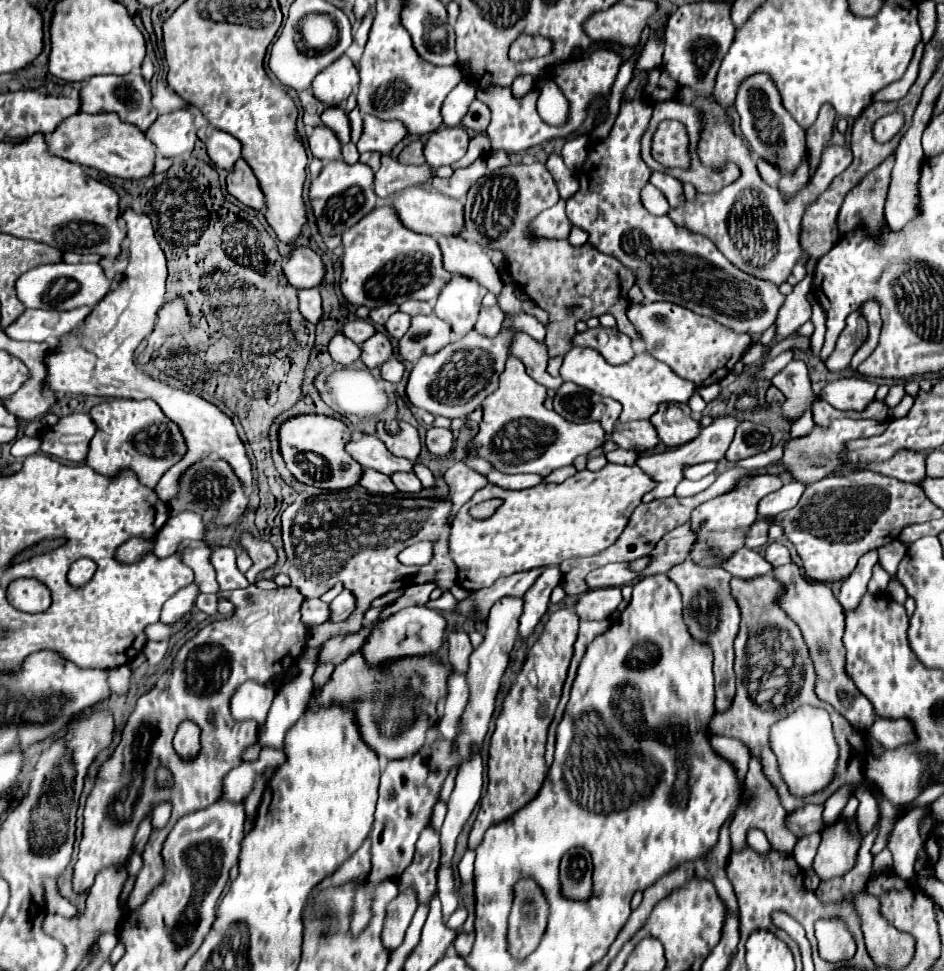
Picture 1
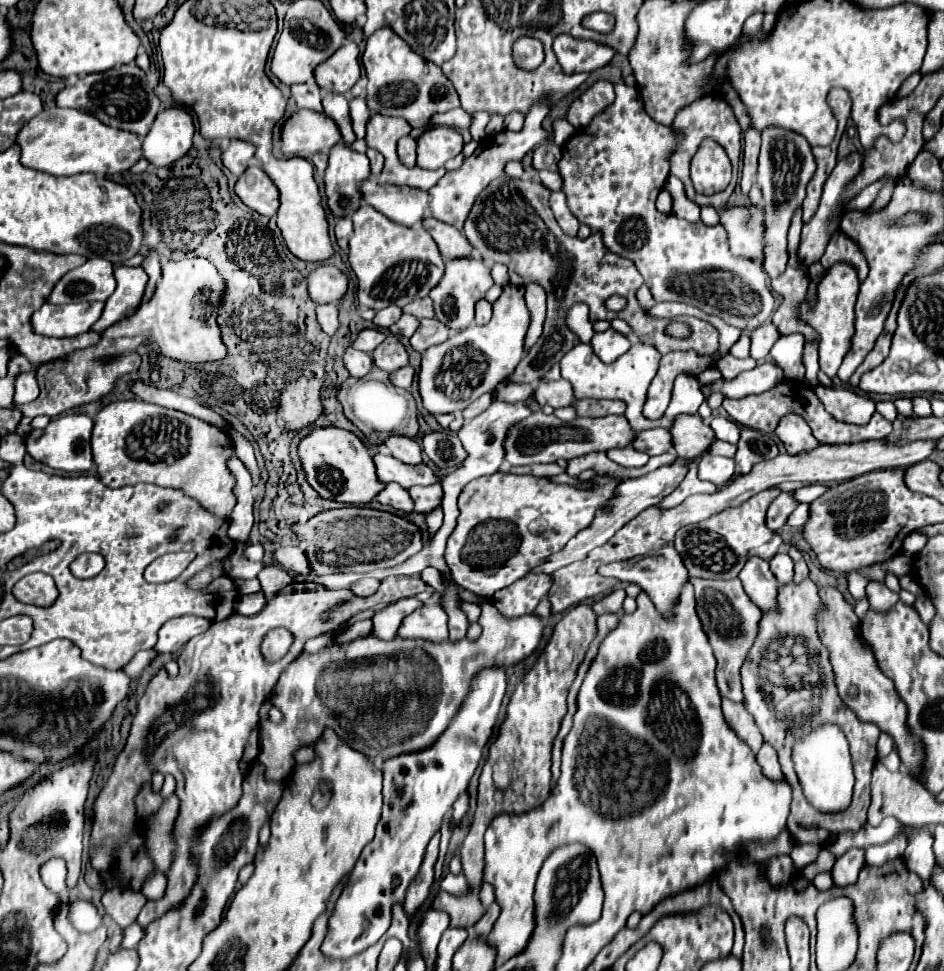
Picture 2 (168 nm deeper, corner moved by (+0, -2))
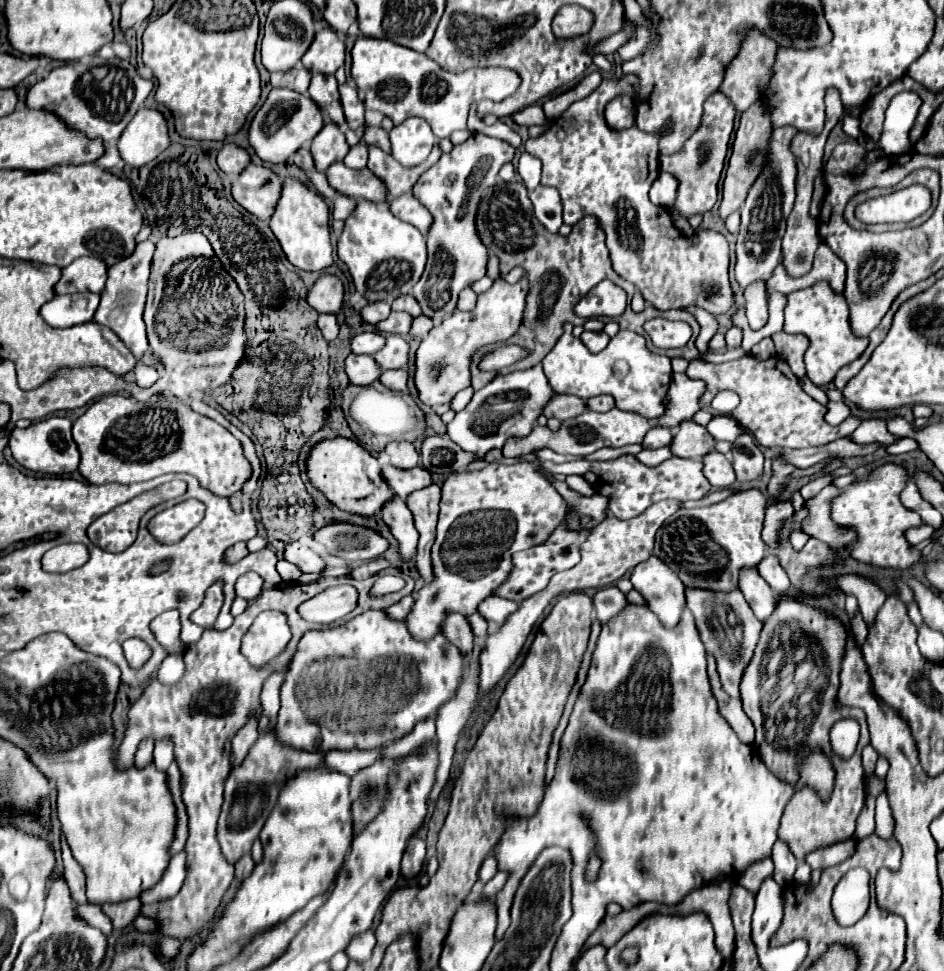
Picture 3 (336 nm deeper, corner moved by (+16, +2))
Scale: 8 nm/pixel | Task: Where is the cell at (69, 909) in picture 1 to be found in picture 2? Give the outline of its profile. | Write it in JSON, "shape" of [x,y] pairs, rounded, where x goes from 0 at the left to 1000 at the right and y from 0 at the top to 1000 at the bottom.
{"shape":[[[83,927],[75,931],[73,947],[85,960],[97,960],[110,952],[104,935],[93,927]]]}

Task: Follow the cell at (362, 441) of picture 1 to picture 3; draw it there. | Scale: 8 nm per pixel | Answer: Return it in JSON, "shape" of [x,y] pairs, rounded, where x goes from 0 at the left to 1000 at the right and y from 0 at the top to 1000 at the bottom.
{"shape":[[[405,478],[405,490],[407,490],[409,498],[417,505],[417,509],[422,509],[426,515],[430,515],[430,511],[434,507],[445,505],[458,496],[456,486],[447,480],[439,480],[434,484],[424,484],[424,482],[417,482],[415,478]]]}

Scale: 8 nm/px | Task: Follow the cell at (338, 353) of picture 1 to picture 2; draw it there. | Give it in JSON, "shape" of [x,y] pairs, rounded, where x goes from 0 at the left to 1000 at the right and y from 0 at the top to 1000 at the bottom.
{"shape":[[[369,358],[367,360],[364,375],[367,375],[371,387],[375,387],[375,389],[388,389],[394,383],[394,379],[396,379],[394,367],[388,365],[388,363],[375,360],[375,358]]]}

